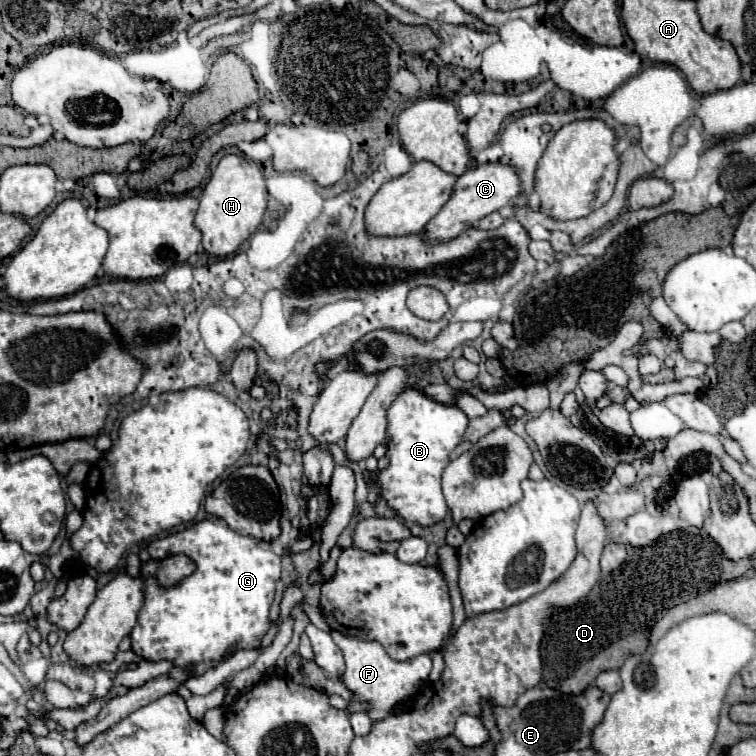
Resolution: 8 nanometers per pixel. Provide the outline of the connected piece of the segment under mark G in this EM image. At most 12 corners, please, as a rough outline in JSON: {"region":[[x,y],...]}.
{"region":[[202,520],[148,544],[132,650],[201,676],[270,628],[280,556]]}

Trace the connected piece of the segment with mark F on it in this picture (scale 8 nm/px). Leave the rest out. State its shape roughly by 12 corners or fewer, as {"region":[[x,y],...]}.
{"region":[[332,632],[356,694],[348,712],[384,720],[430,674],[430,654],[398,662],[376,640]]}

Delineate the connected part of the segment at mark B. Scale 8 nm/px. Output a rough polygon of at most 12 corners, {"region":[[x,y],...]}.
{"region":[[422,390],[388,412],[382,498],[406,522],[446,516],[440,476],[468,418]]}

